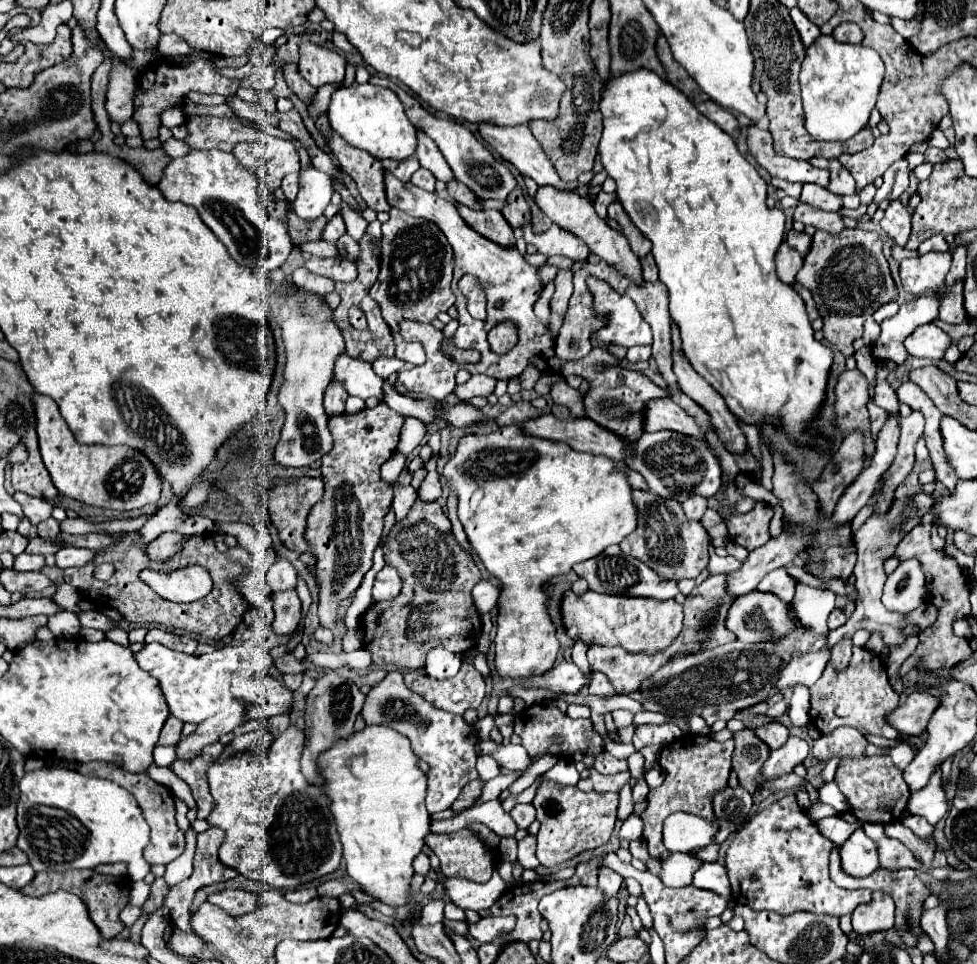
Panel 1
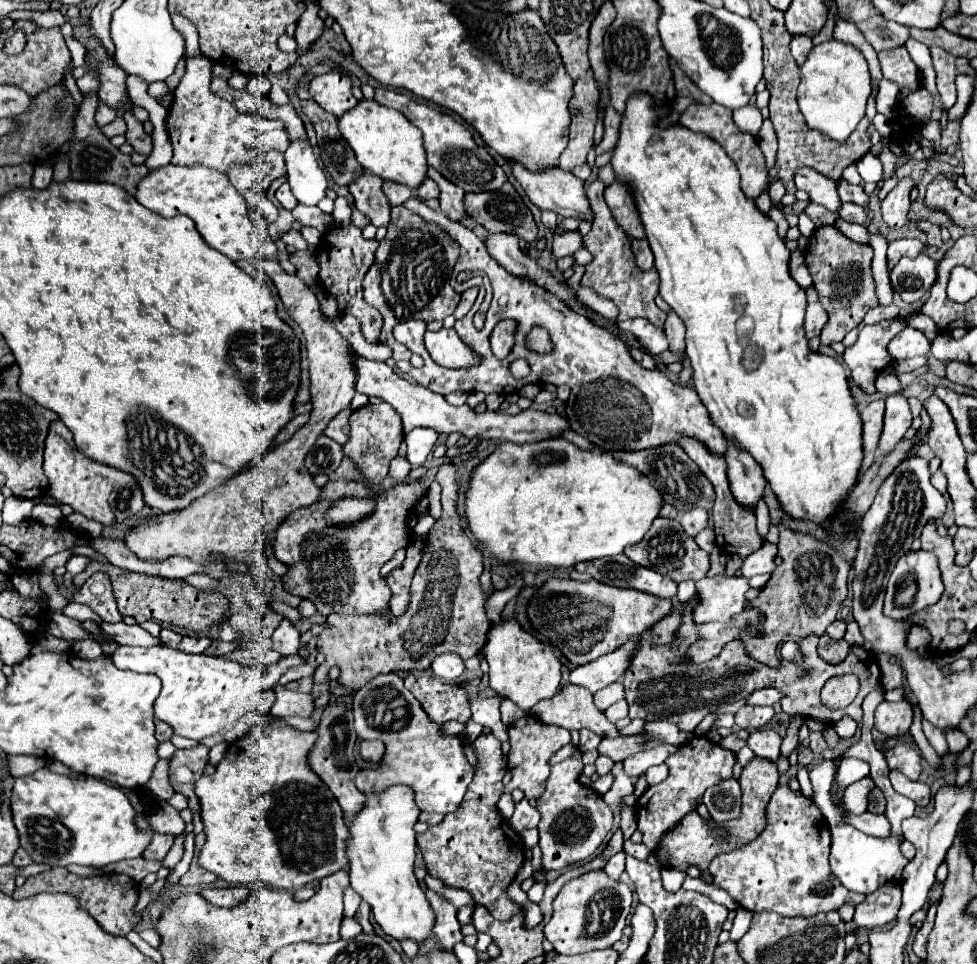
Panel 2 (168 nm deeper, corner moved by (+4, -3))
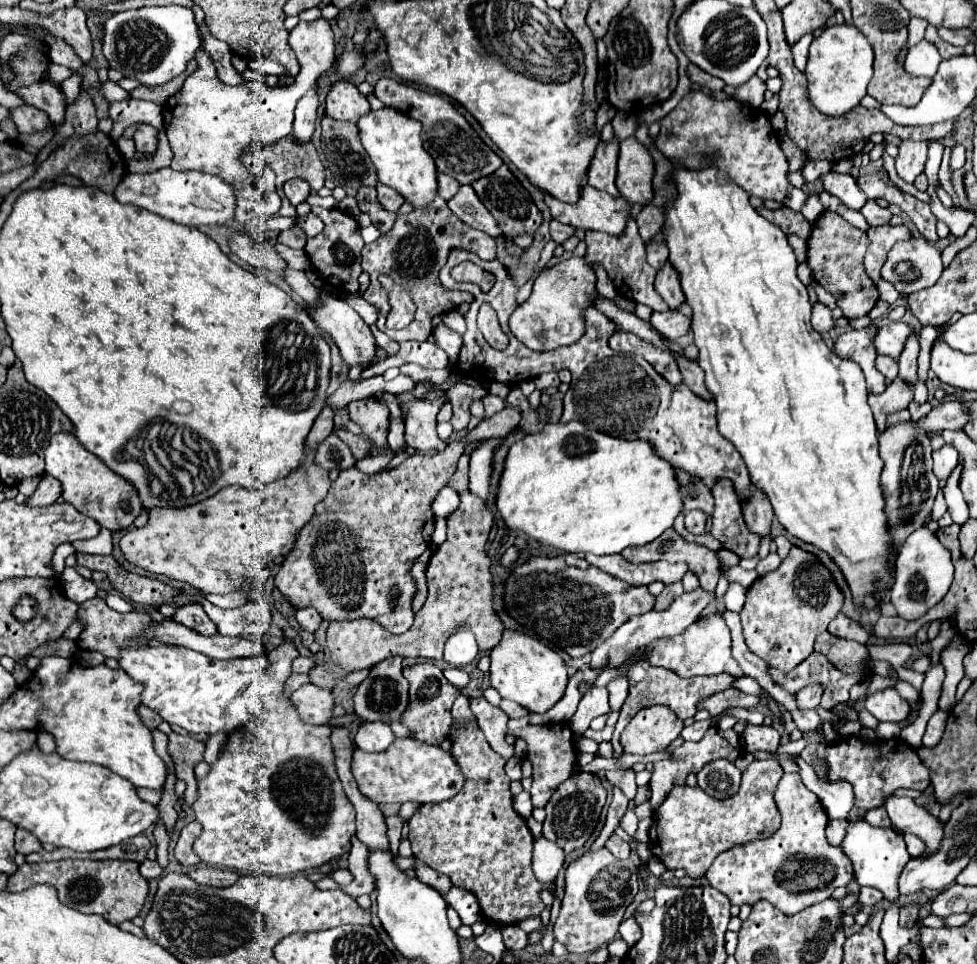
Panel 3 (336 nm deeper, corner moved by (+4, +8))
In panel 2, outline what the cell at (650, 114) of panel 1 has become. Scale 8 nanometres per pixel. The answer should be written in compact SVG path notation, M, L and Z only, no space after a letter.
M635 92L635 96L631 94L629 98L627 98L627 102L625 102L625 112L621 114L621 126L619 126L619 138L617 138L617 142L615 142L615 146L613 146L613 154L611 154L611 160L609 160L609 164L611 164L611 168L613 168L613 172L615 172L615 176L617 178L621 178L623 180L623 184L631 190L631 196L633 196L633 202L635 202L635 208L637 208L637 212L639 212L639 218L641 218L641 222L643 222L643 226L645 226L645 234L647 234L647 242L649 242L649 246L651 246L651 252L653 252L653 256L655 256L655 270L659 272L659 278L661 278L661 288L659 288L659 294L661 294L661 298L673 308L673 312L675 314L679 314L679 318L683 320L683 324L685 324L685 328L687 328L687 336L685 336L685 344L687 344L687 356L689 356L689 360L691 360L691 368L693 368L693 388L699 392L699 398L703 400L703 404L707 406L707 410L709 410L709 416L711 416L711 420L713 420L713 424L725 434L725 436L729 436L729 438L733 438L741 448L745 448L761 466L763 466L763 472L765 472L765 478L769 480L769 484L771 484L771 488L773 488L773 492L777 494L777 498L779 498L779 502L783 504L783 510L787 512L787 514L791 514L793 518L813 518L819 526L825 526L827 524L827 520L833 516L833 514L837 514L837 510L839 510L839 504L847 498L847 494L851 492L851 488L853 488L853 484L857 482L857 472L859 472L859 464L861 464L861 458L863 458L863 454L861 454L861 416L859 416L859 412L857 412L857 408L855 408L855 400L853 400L853 396L851 396L851 392L849 392L849 386L847 386L847 376L845 376L845 368L835 360L835 358L831 358L831 356L827 356L827 354L821 354L821 352L811 352L809 350L809 346L807 346L807 338L805 338L805 332L803 332L803 316L805 316L805 290L803 288L799 288L797 286L797 282L789 276L789 268L787 268L787 264L789 264L789 250L785 248L785 242L779 238L779 234L777 234L777 224L767 216L767 214L763 214L757 206L755 206L755 202L753 200L749 200L745 194L743 194L743 190L741 190L741 186L739 186L739 172L737 172L737 168L735 168L735 164L733 164L733 160L727 156L727 152L713 140L713 138L709 138L707 134L695 134L695 132L691 132L689 128L685 128L685 126L681 126L679 122L675 122L675 124L669 124L667 128L661 128L659 126L659 120L665 116L665 114L669 114L669 112L673 112L673 108L671 108L671 104L661 104L661 106L657 106L657 102L653 100L653 96L649 94L649 92Z

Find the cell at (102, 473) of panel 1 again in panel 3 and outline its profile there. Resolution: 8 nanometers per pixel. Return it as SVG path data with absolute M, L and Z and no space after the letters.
M57 433L49 447L45 449L45 461L47 469L45 473L61 481L63 499L79 509L79 513L93 517L99 521L101 527L109 531L127 529L133 525L133 521L143 511L143 505L139 505L139 495L135 493L135 487L129 481L123 481L117 473L111 473L99 457L89 453L71 433Z

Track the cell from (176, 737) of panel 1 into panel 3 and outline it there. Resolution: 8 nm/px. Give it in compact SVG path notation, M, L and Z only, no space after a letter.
M139 705L139 707L137 707L137 713L139 713L141 721L143 721L143 723L145 723L149 729L155 729L155 727L161 723L161 717L159 717L155 711L147 709L145 705Z

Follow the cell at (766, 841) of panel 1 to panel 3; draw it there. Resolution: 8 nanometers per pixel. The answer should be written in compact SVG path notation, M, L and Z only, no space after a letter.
M785 773L775 791L775 803L781 811L779 831L765 839L723 851L707 871L711 887L729 897L733 905L755 905L765 899L785 915L795 915L805 907L831 897L837 887L853 879L851 859L827 843L827 813L815 793L803 783L799 773Z

